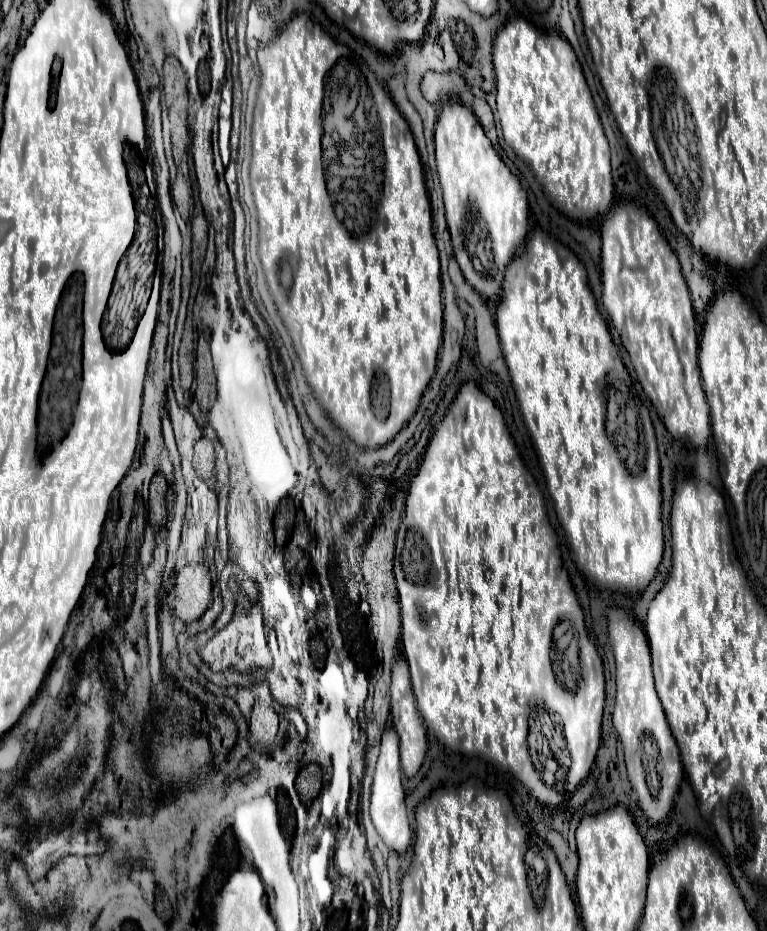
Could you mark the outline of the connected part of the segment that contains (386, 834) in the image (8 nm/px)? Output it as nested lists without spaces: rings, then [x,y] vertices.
[[[393,728],[385,730],[383,740],[381,740],[381,754],[377,760],[377,770],[375,770],[375,780],[373,780],[373,792],[371,792],[371,820],[379,832],[379,836],[383,838],[383,842],[399,852],[405,854],[411,838],[413,838],[413,830],[409,826],[407,820],[407,810],[405,810],[405,790],[401,784],[401,756],[399,756],[399,736]]]

